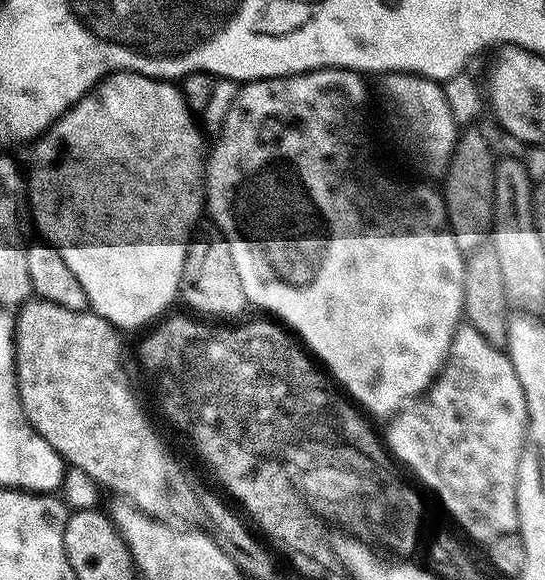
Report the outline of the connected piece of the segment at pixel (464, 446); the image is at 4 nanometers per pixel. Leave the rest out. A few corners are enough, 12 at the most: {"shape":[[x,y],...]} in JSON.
{"shape":[[457,328],[384,442],[481,545],[517,529],[529,424],[508,354]]}

